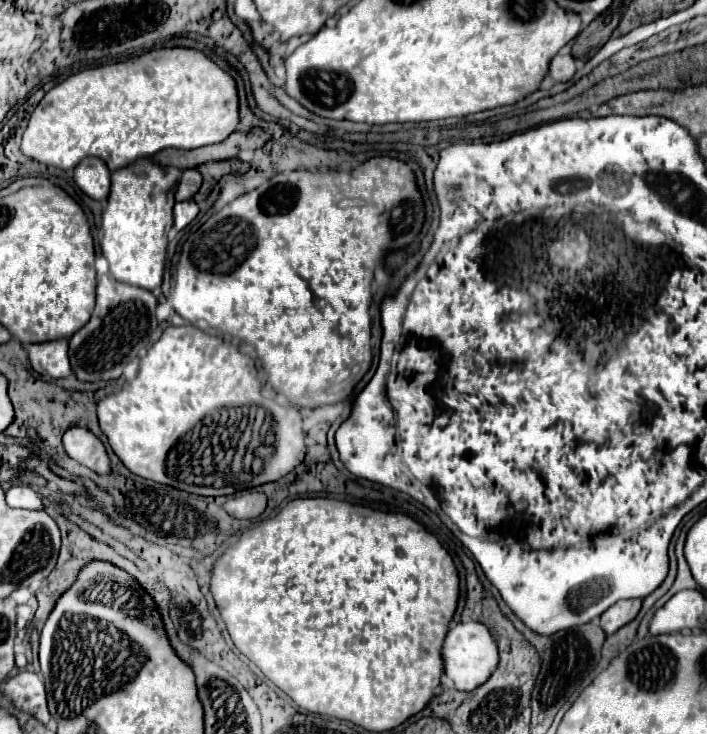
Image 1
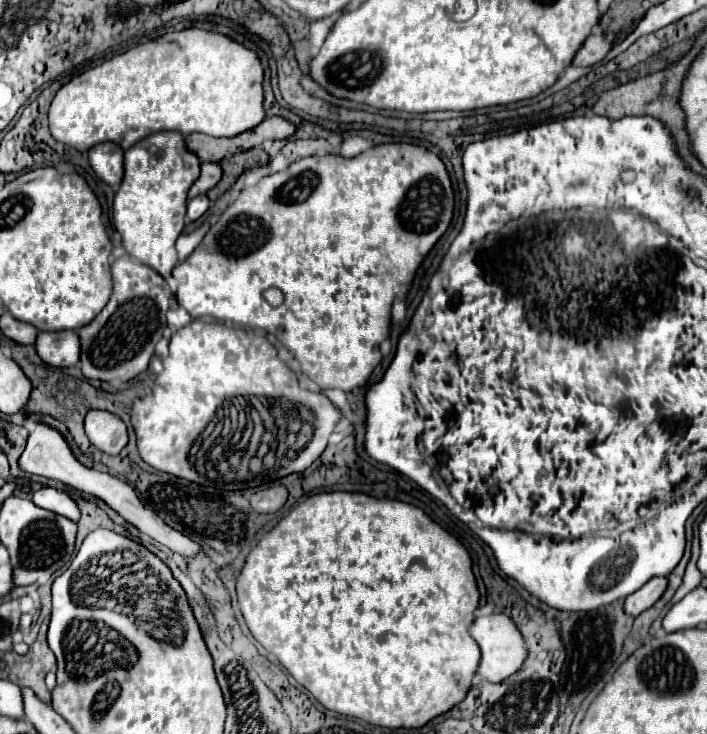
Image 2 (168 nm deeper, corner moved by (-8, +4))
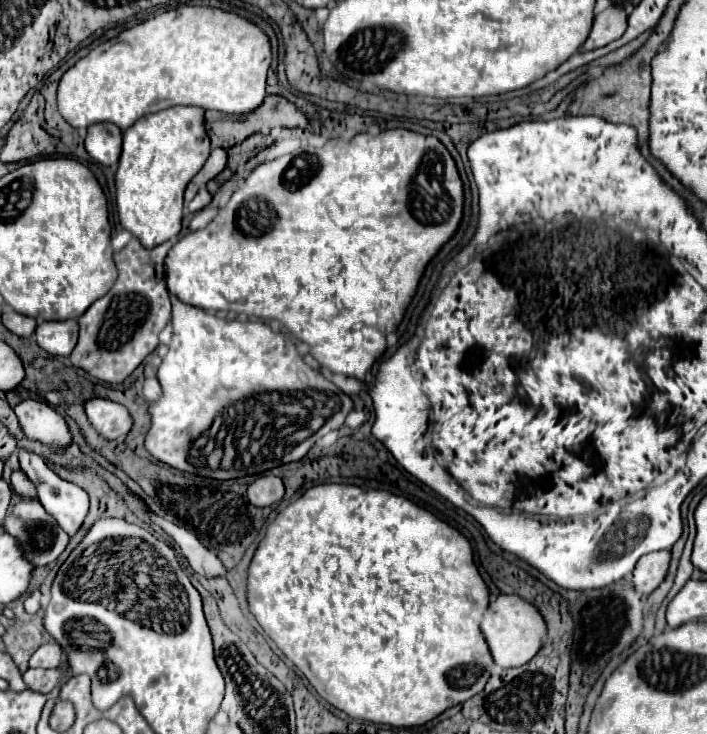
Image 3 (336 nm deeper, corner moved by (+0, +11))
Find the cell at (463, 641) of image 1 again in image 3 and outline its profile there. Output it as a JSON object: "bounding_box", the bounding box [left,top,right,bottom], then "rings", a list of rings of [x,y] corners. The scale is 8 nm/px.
{"bounding_box":[480,594,546,667],"rings":[[[508,594],[491,596],[480,629],[484,633],[492,659],[498,667],[522,667],[524,663],[528,663],[540,649],[542,637],[546,633],[540,613],[532,605],[528,605],[524,599]]]}

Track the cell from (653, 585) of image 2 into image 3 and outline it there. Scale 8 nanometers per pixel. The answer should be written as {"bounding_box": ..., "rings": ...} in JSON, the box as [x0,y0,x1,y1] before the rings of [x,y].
{"bounding_box":[632,551,670,595],"rings":[[[656,551],[640,557],[632,577],[632,585],[636,593],[650,595],[664,581],[668,563],[670,563],[670,551]]]}

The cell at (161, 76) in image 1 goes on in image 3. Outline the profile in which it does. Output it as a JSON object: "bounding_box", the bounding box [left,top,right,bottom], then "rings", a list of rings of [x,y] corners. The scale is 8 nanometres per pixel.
{"bounding_box":[56,5,270,131],"rings":[[[180,5],[132,29],[126,29],[118,37],[92,49],[84,59],[80,59],[62,75],[56,101],[64,121],[80,131],[94,123],[114,123],[126,131],[140,117],[176,105],[200,107],[204,111],[216,109],[224,115],[238,117],[262,105],[266,97],[266,71],[270,67],[270,59],[270,41],[254,23],[212,7]]]}

